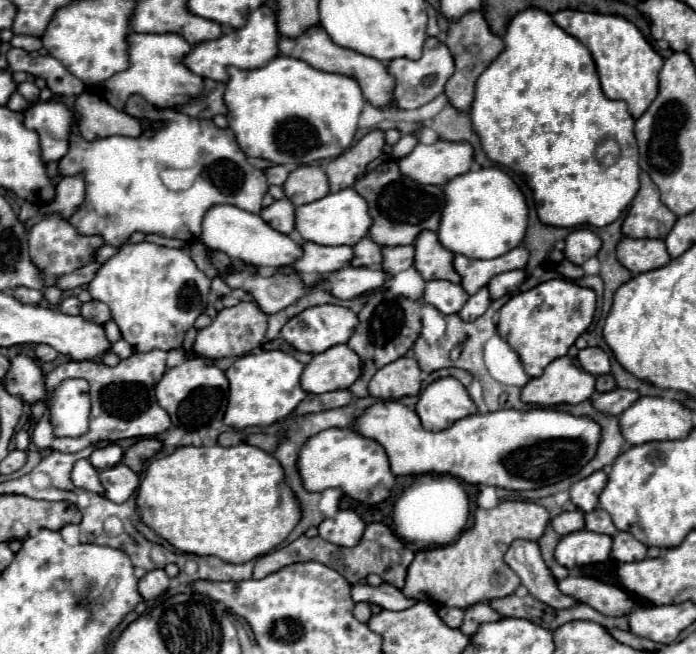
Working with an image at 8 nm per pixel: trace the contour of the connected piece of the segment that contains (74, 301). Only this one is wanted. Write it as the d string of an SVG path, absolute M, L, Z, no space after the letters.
M67 297L61 301L59 311L67 313L67 315L79 315L79 307L81 307L81 301L77 297Z

